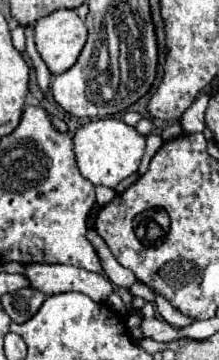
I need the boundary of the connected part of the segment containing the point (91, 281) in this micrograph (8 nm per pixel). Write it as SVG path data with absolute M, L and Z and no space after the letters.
M31 263L25 267L25 277L31 287L45 293L57 295L65 291L79 291L91 297L95 303L107 301L113 293L111 283L101 273L83 271L73 265L49 265L49 263Z

